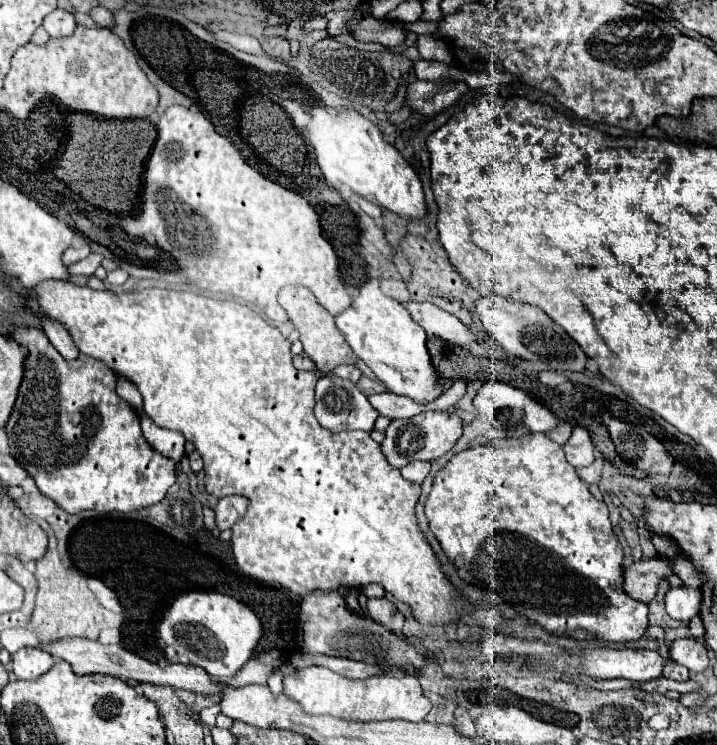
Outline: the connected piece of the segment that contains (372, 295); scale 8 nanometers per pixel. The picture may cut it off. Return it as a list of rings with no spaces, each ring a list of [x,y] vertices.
[[[369,277],[357,289],[357,295],[353,295],[351,307],[335,317],[335,323],[355,355],[367,363],[367,367],[387,385],[389,391],[409,395],[419,403],[433,401],[435,395],[441,393],[441,387],[435,387],[437,373],[429,361],[425,331],[411,319],[409,311],[399,301],[383,295],[381,279]]]

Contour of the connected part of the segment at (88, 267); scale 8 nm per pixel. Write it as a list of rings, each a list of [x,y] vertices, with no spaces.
[[[91,253],[91,255],[89,255],[89,257],[85,257],[83,261],[79,261],[79,263],[71,265],[71,267],[69,267],[69,273],[93,275],[93,273],[95,273],[95,269],[101,265],[101,261],[103,261],[103,255],[99,255],[99,253]]]

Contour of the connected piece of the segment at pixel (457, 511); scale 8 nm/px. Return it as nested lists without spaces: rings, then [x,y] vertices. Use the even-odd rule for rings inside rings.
[[[525,435],[525,437],[521,437],[521,439],[493,439],[493,441],[489,441],[487,445],[477,445],[477,447],[471,447],[471,449],[465,449],[465,451],[461,451],[461,453],[457,453],[457,455],[453,455],[451,459],[449,459],[449,463],[435,475],[435,481],[433,481],[433,489],[431,489],[431,493],[429,493],[429,497],[427,497],[427,501],[425,501],[425,515],[427,515],[427,521],[429,521],[429,529],[433,531],[433,535],[437,537],[437,541],[441,543],[441,547],[443,547],[443,551],[445,551],[445,555],[447,555],[447,559],[455,565],[455,569],[457,569],[457,573],[459,573],[459,577],[463,579],[463,581],[467,581],[467,583],[471,583],[471,585],[479,585],[479,587],[487,587],[489,591],[497,591],[517,613],[521,613],[527,621],[531,621],[531,623],[535,623],[535,625],[539,625],[541,629],[545,629],[547,633],[551,633],[551,635],[559,635],[559,637],[571,637],[571,639],[575,639],[575,641],[603,641],[603,643],[631,643],[631,641],[639,641],[643,635],[645,635],[645,631],[647,631],[647,627],[649,627],[649,607],[643,603],[643,601],[637,601],[637,599],[633,599],[633,597],[629,597],[627,593],[625,593],[625,589],[623,589],[623,581],[625,581],[625,575],[623,575],[623,547],[621,547],[621,543],[619,543],[619,539],[617,539],[617,535],[613,533],[613,529],[611,529],[611,521],[609,521],[609,513],[607,513],[609,509],[607,509],[607,505],[603,503],[603,501],[597,501],[591,493],[589,493],[589,487],[587,487],[587,483],[577,475],[577,471],[575,471],[575,467],[573,465],[569,465],[567,463],[567,459],[565,459],[565,453],[563,453],[563,447],[561,445],[557,445],[557,443],[553,443],[547,435]]]

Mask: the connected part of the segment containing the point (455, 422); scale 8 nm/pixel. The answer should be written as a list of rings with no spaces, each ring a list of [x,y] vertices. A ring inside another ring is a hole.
[[[421,413],[415,415],[413,419],[397,419],[391,421],[391,425],[387,427],[387,437],[383,441],[383,455],[385,459],[393,465],[393,467],[405,467],[407,463],[415,461],[415,459],[423,459],[423,461],[433,461],[437,457],[441,457],[443,453],[447,453],[455,441],[461,437],[461,419],[457,415],[451,413]]]

